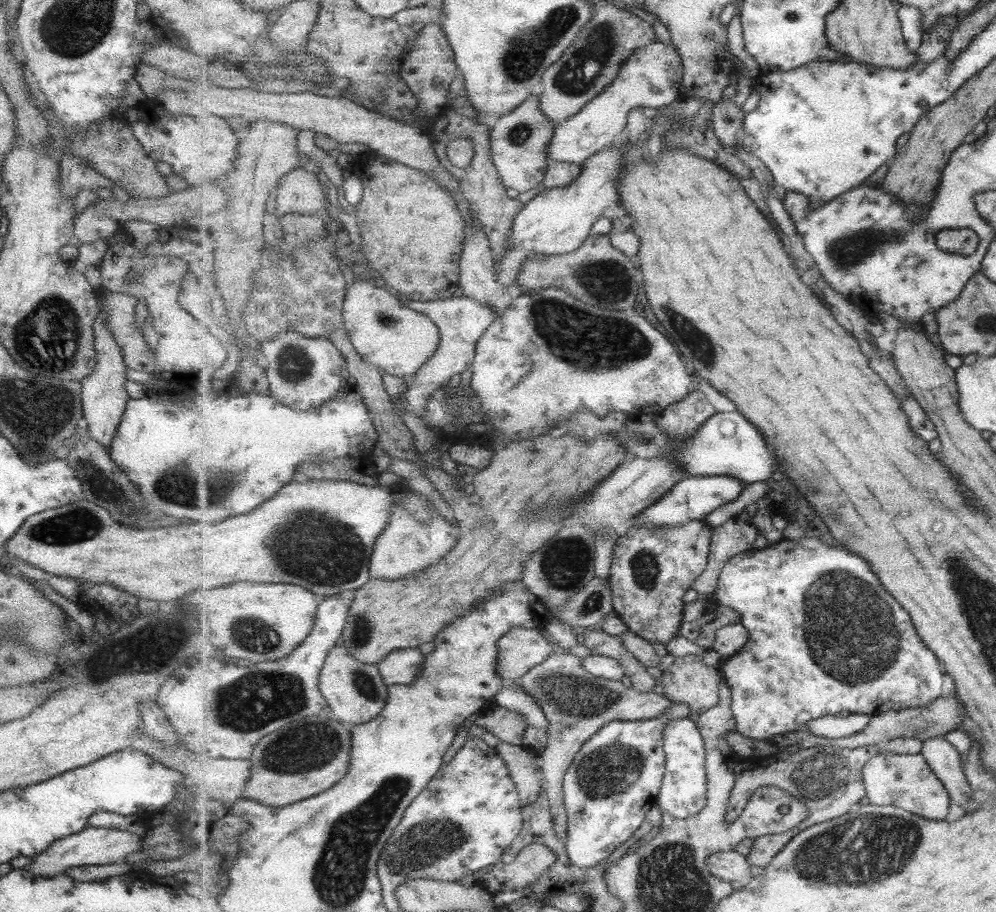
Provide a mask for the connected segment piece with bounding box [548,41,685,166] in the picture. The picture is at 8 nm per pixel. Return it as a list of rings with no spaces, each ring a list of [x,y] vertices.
[[[655,41],[638,48],[605,92],[601,92],[597,98],[589,102],[579,114],[556,125],[554,141],[548,149],[549,159],[583,166],[591,155],[613,148],[623,139],[621,132],[627,126],[627,116],[631,110],[638,107],[661,110],[684,98],[683,78],[685,74],[682,56],[672,42],[663,44]]]

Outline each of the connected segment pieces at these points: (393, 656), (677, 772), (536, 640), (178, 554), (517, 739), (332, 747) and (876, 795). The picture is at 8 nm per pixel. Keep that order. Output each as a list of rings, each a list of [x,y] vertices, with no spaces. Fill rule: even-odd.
[[[418,648],[392,650],[378,665],[388,685],[408,685],[417,680],[425,655]]]
[[[690,717],[673,719],[669,722],[668,726],[665,727],[664,737],[667,767],[657,806],[667,812],[667,816],[687,819],[699,814],[708,801],[705,739],[697,723]]]
[[[541,624],[530,628],[514,627],[503,636],[498,646],[498,672],[504,680],[519,680],[553,653],[551,642],[541,632]]]
[[[307,480],[305,482],[294,481],[291,484],[285,485],[276,495],[273,500],[268,500],[265,504],[261,504],[261,508],[256,508],[255,511],[245,514],[245,516],[232,516],[229,520],[221,522],[221,524],[207,524],[207,528],[201,528],[201,524],[183,524],[183,526],[169,526],[167,530],[163,528],[155,528],[155,530],[141,530],[141,528],[129,528],[129,526],[119,526],[118,522],[115,522],[112,518],[109,518],[110,514],[100,506],[91,504],[85,499],[77,499],[75,502],[44,510],[43,512],[28,516],[17,528],[15,532],[5,541],[4,554],[8,561],[13,559],[19,559],[23,562],[27,562],[32,567],[42,570],[47,574],[52,574],[57,577],[66,577],[74,579],[75,581],[85,581],[91,585],[109,585],[115,589],[121,590],[129,595],[133,595],[138,601],[141,600],[159,600],[159,602],[167,602],[167,600],[175,600],[179,596],[185,596],[189,590],[201,590],[201,588],[217,588],[217,586],[225,586],[225,584],[233,584],[233,582],[287,582],[287,584],[297,584],[297,586],[303,586],[316,593],[319,596],[327,598],[332,595],[339,595],[342,592],[357,591],[368,584],[372,577],[370,576],[370,560],[373,556],[373,546],[379,534],[384,532],[383,526],[389,522],[389,516],[391,516],[391,506],[393,502],[401,500],[405,504],[405,508],[409,509],[420,523],[426,525],[431,518],[431,512],[437,512],[433,507],[433,502],[428,501],[424,496],[416,492],[410,492],[405,488],[407,492],[401,496],[401,494],[393,494],[393,490],[387,486],[377,485],[367,486],[365,484],[359,484],[357,482],[343,481],[343,480]],[[201,540],[207,540],[207,548],[201,548]]]
[[[493,704],[488,707],[488,712],[481,715],[481,718],[475,720],[475,724],[481,725],[489,732],[496,734],[503,742],[522,745],[525,730],[527,730],[528,721],[514,710]]]
[[[332,715],[310,716],[272,732],[260,740],[251,753],[251,778],[242,796],[261,804],[286,807],[301,802],[310,796],[317,796],[335,786],[349,772],[352,760],[352,729],[344,728],[340,720]]]
[[[921,753],[872,758],[864,768],[864,785],[871,804],[897,805],[931,820],[945,820],[949,814],[950,792]]]

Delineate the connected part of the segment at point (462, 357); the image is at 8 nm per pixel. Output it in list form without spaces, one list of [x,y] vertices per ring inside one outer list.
[[[463,294],[459,297],[454,296],[445,300],[426,300],[418,301],[401,296],[401,305],[417,310],[422,314],[429,316],[431,320],[440,328],[441,344],[437,349],[437,353],[431,357],[431,360],[418,372],[408,383],[408,389],[404,392],[402,404],[393,402],[394,409],[402,416],[403,411],[413,411],[417,413],[423,420],[428,400],[432,398],[435,392],[441,387],[446,387],[447,382],[455,376],[465,372],[467,368],[473,364],[476,359],[476,344],[485,334],[485,331],[492,326],[495,319],[499,316],[492,306],[483,304],[480,300],[468,298]]]

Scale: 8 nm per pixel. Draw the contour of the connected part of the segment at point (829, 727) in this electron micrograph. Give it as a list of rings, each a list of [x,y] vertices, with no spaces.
[[[848,713],[846,717],[829,715],[809,721],[804,730],[819,736],[843,738],[863,730],[871,719],[872,715],[869,714]]]

